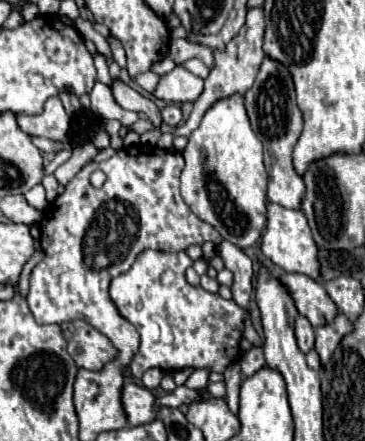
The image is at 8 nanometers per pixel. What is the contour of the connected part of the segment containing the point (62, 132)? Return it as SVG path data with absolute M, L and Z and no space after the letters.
M50 97L42 115L18 115L18 125L28 135L42 135L52 141L64 141L70 137L70 117L64 111L58 97Z

